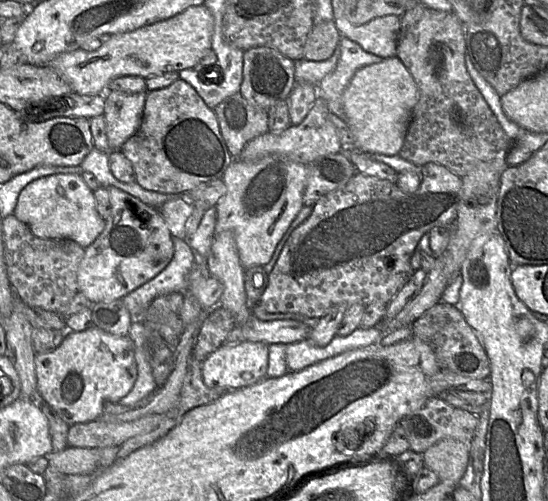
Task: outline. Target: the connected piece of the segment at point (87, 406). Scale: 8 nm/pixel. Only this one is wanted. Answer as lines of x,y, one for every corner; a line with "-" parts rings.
93,325
81,332
70,332
53,351
35,354
37,393
69,425
96,420
108,403
118,403
133,388
137,378
135,347
132,339
104,331

